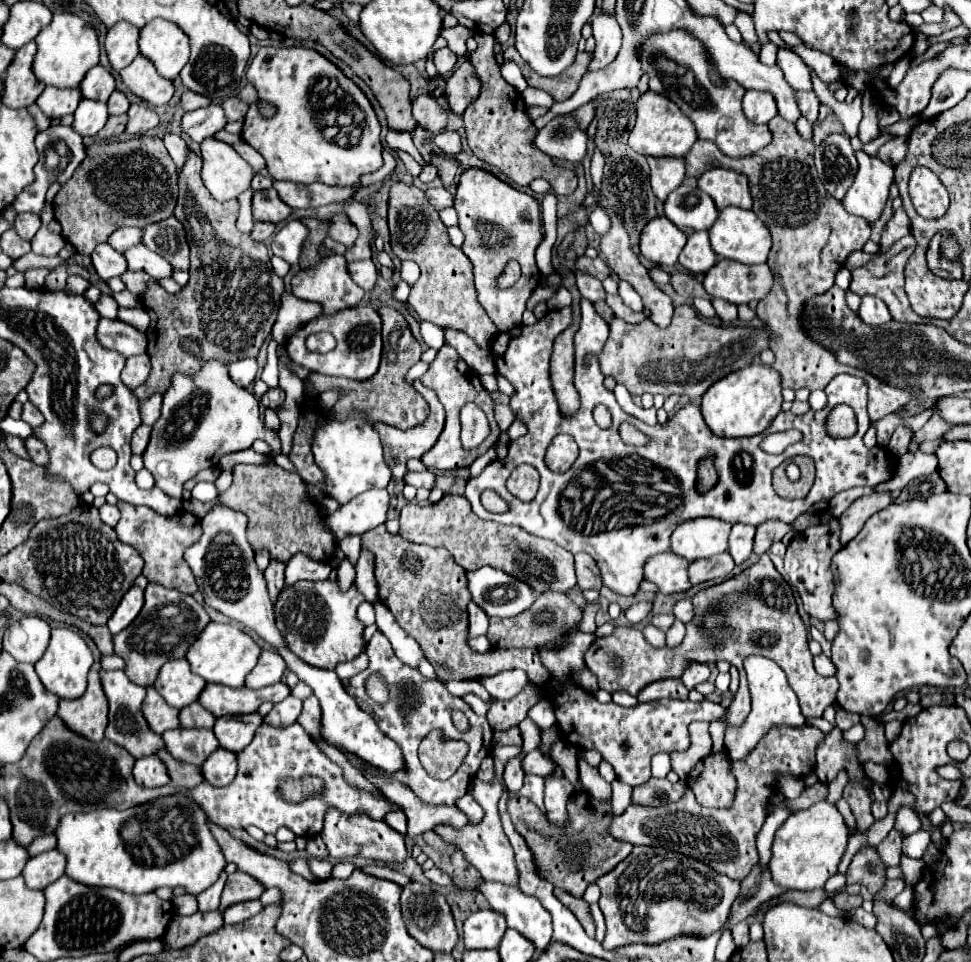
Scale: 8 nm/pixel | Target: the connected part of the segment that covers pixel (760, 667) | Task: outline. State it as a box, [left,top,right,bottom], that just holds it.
[723,657,804,761]

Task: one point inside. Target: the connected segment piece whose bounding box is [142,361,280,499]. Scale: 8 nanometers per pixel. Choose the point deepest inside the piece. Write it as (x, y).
(204, 414)

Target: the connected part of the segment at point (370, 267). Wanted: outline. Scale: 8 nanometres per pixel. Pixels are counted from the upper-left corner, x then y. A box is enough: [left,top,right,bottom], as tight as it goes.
[348,259,378,292]

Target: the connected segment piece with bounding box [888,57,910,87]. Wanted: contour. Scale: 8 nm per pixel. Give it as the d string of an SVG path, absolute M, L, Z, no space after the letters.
M904 57L904 59L900 59L900 61L894 65L894 69L892 69L890 77L888 77L888 85L890 85L890 87L892 87L892 85L898 85L898 83L902 81L902 77L904 77L904 73L906 73L906 69L908 69L908 63L910 63L910 59Z

